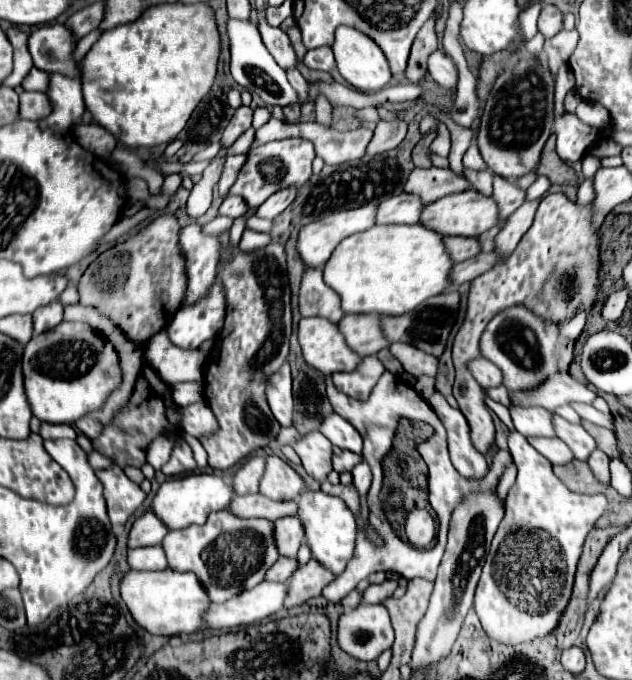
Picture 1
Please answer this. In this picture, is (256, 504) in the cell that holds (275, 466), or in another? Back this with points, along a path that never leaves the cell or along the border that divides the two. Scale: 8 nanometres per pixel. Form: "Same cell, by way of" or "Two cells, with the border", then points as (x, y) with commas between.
Two cells, with the border (259, 492), (262, 495), (264, 495), (264, 497), (269, 497), (270, 499), (272, 499), (272, 501), (296, 501)

